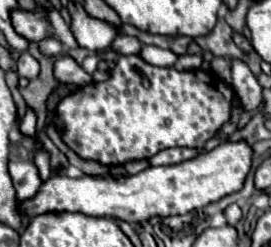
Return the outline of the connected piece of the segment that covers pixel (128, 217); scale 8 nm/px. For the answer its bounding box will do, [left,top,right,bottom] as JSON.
[19,140,253,224]

